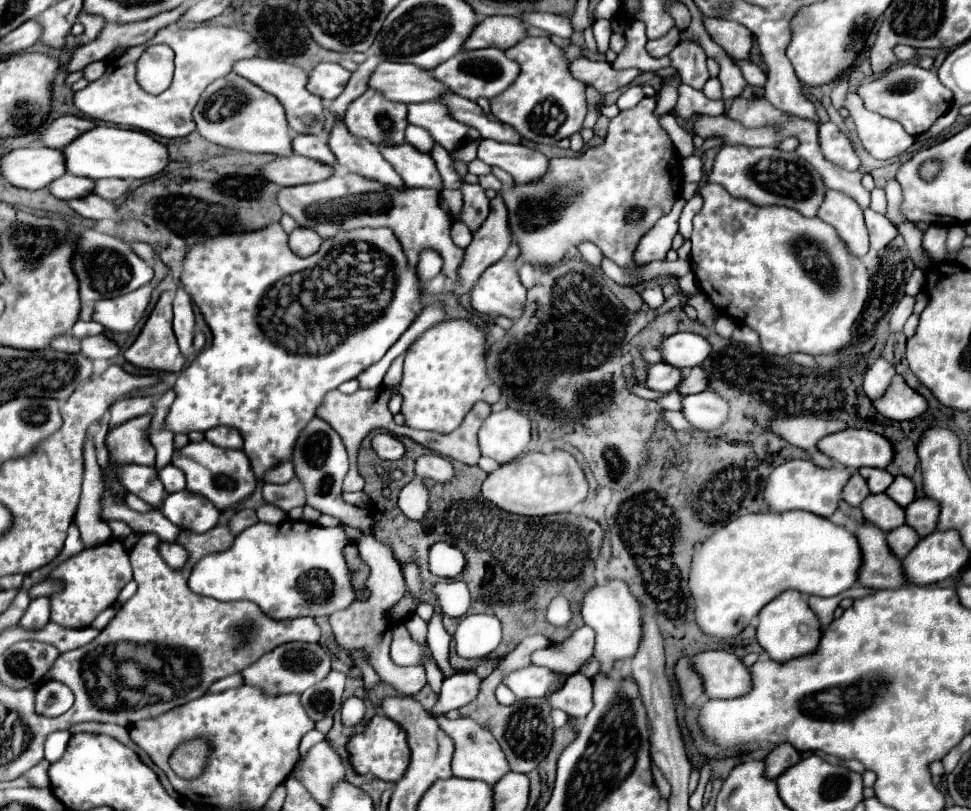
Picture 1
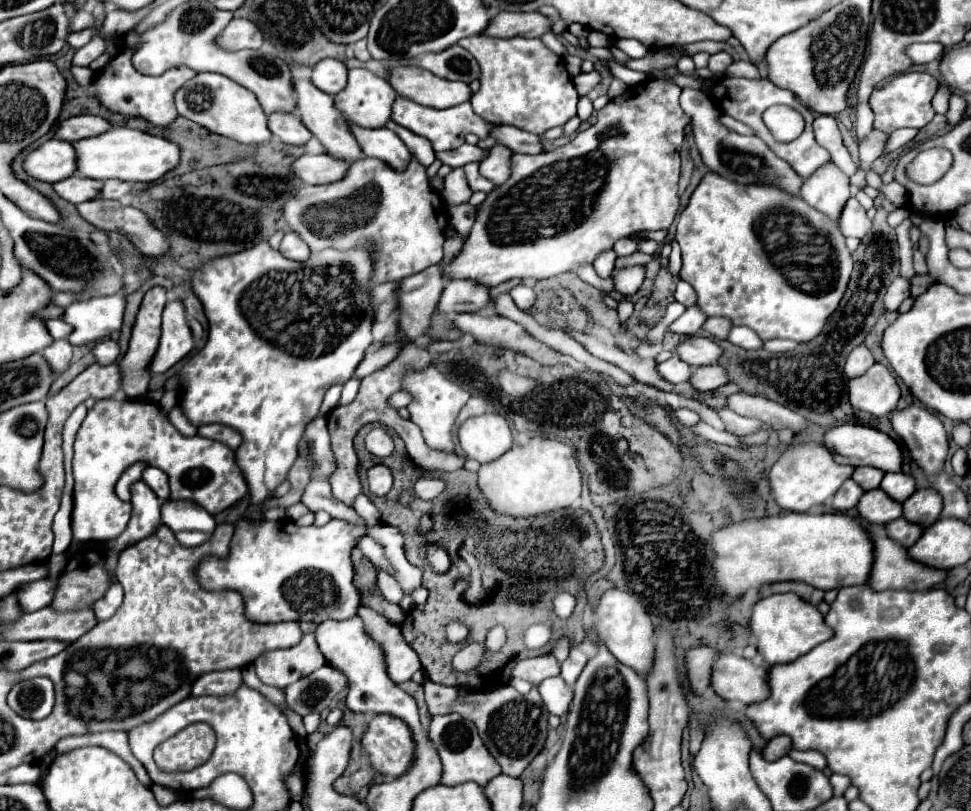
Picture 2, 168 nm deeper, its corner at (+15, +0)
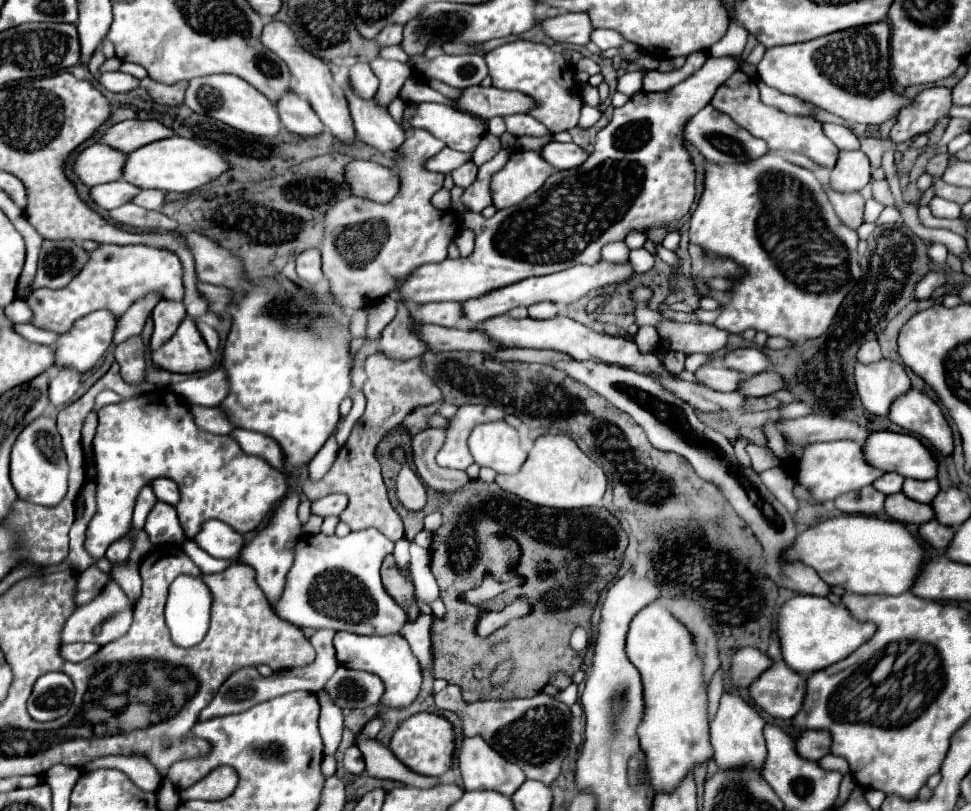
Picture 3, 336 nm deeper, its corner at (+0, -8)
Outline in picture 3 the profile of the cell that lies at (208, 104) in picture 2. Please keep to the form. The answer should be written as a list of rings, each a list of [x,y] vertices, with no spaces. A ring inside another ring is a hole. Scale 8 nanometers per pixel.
[[[206,75],[200,79],[192,79],[184,95],[184,105],[190,107],[194,113],[208,115],[242,133],[258,137],[274,137],[280,131],[276,105],[270,99],[266,99],[260,91],[256,91],[250,83],[246,83],[236,75]]]

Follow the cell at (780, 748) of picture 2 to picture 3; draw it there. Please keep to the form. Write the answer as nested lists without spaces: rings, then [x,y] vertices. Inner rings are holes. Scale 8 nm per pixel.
[[[804,731],[796,741],[796,751],[808,761],[818,761],[828,753],[830,735],[826,731]]]

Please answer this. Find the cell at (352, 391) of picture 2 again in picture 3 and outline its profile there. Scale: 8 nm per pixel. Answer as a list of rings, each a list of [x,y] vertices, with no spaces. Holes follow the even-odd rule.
[[[334,431],[334,433],[328,437],[326,445],[318,451],[318,455],[314,457],[314,461],[308,465],[308,473],[310,473],[312,479],[324,477],[324,473],[332,467],[336,455],[338,455],[338,449],[340,449],[340,447],[338,447],[338,443],[336,443],[336,431]]]

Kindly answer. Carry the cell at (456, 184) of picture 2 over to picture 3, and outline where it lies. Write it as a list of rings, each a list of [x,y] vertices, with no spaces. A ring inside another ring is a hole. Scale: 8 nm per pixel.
[[[468,163],[468,167],[460,167],[460,171],[452,171],[450,175],[456,185],[470,187],[476,181],[476,173],[478,173],[478,167],[474,163]]]

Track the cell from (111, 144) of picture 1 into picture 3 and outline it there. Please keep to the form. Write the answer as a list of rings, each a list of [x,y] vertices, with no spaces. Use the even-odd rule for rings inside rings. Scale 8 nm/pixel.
[[[168,137],[154,143],[148,143],[132,153],[128,153],[128,159],[122,169],[124,181],[140,187],[140,189],[162,189],[162,191],[178,191],[178,193],[190,193],[212,179],[216,179],[220,173],[224,173],[228,165],[216,151],[196,143],[194,139],[184,137]]]

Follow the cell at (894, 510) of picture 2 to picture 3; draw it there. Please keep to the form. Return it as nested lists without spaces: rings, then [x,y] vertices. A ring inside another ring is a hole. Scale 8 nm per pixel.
[[[894,493],[888,495],[884,501],[884,513],[888,519],[898,521],[898,523],[928,523],[934,519],[934,511],[930,505],[916,503],[908,499],[904,493]]]

